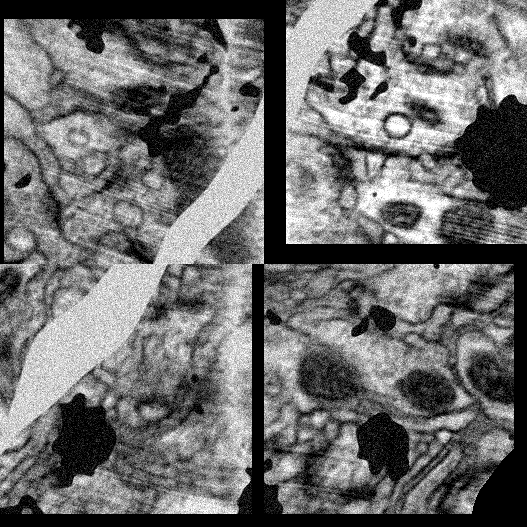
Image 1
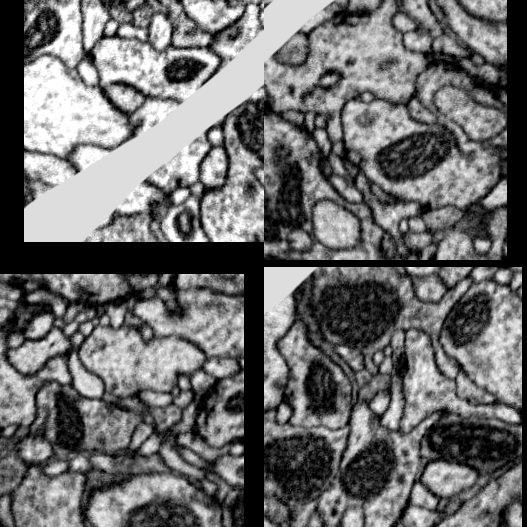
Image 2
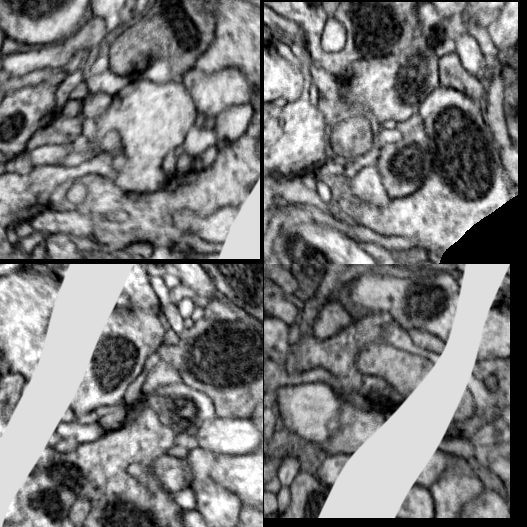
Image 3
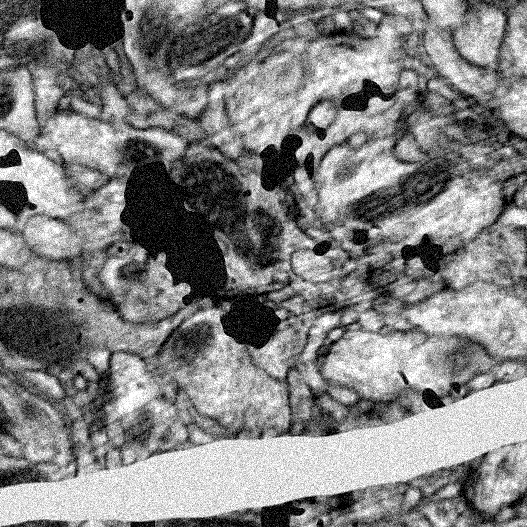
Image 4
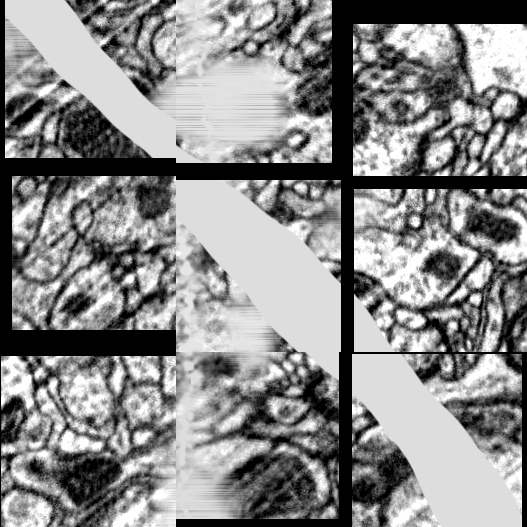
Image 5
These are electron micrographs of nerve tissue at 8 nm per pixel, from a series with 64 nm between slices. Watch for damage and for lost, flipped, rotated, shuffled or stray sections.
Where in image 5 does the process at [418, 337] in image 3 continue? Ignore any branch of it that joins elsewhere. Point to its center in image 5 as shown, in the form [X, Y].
[293, 59]

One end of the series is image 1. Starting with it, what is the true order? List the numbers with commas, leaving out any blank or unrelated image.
1, 5, 4, 2, 3

